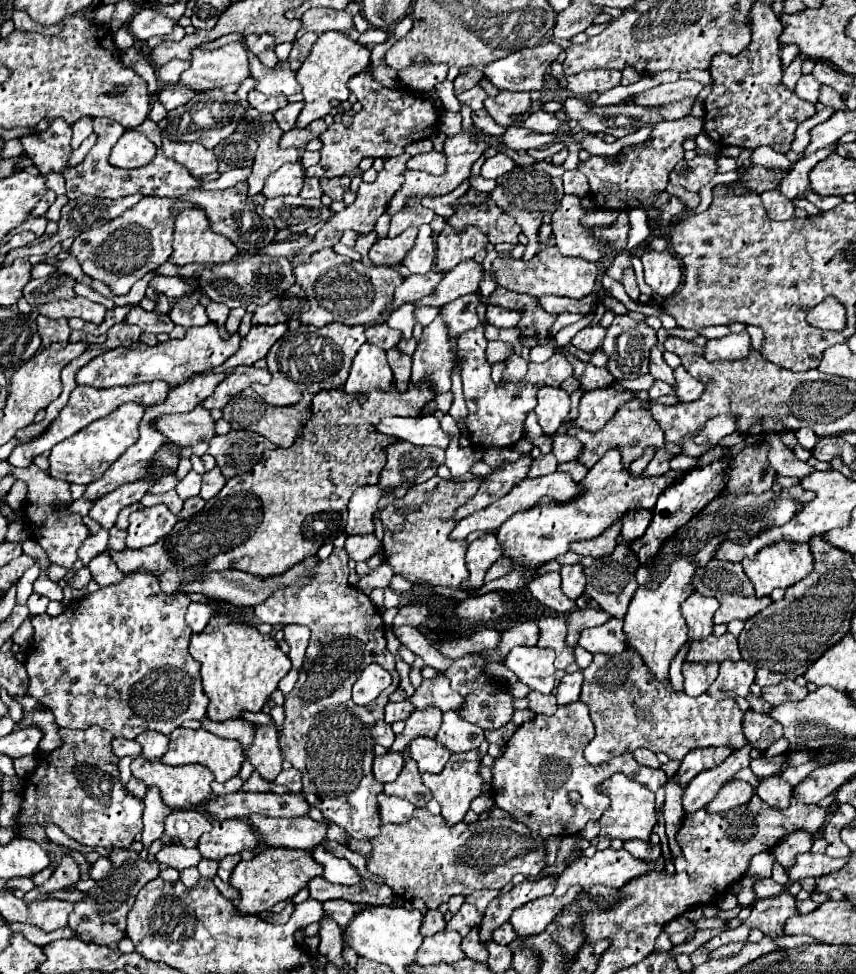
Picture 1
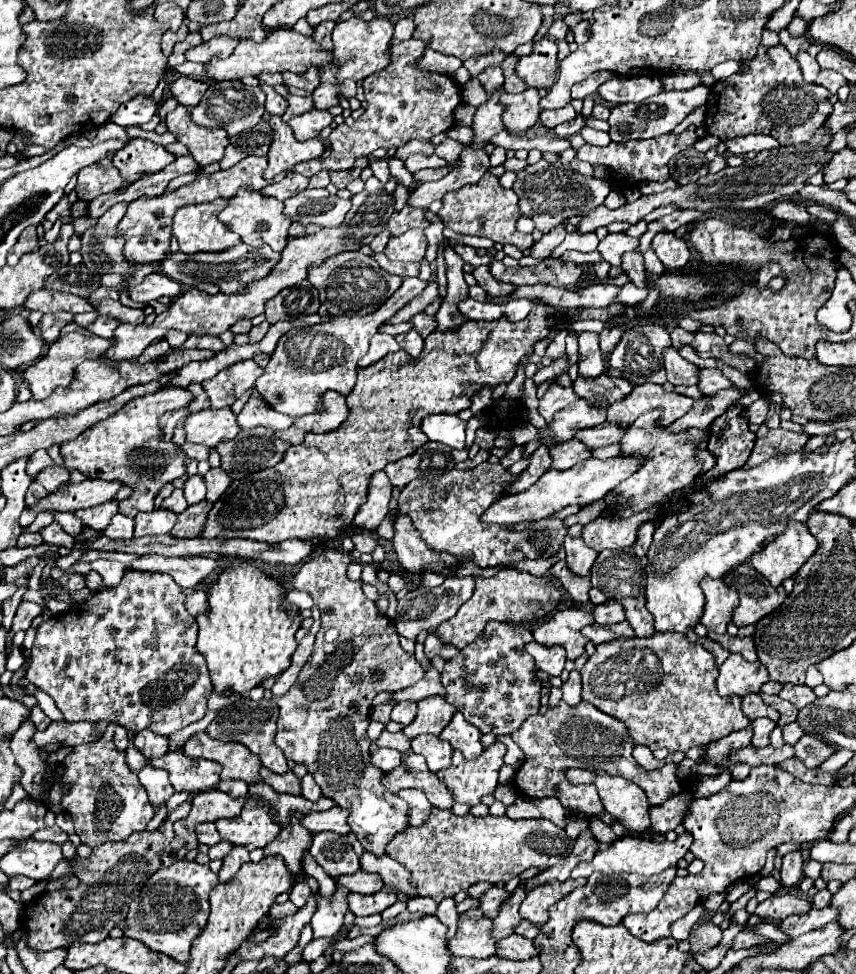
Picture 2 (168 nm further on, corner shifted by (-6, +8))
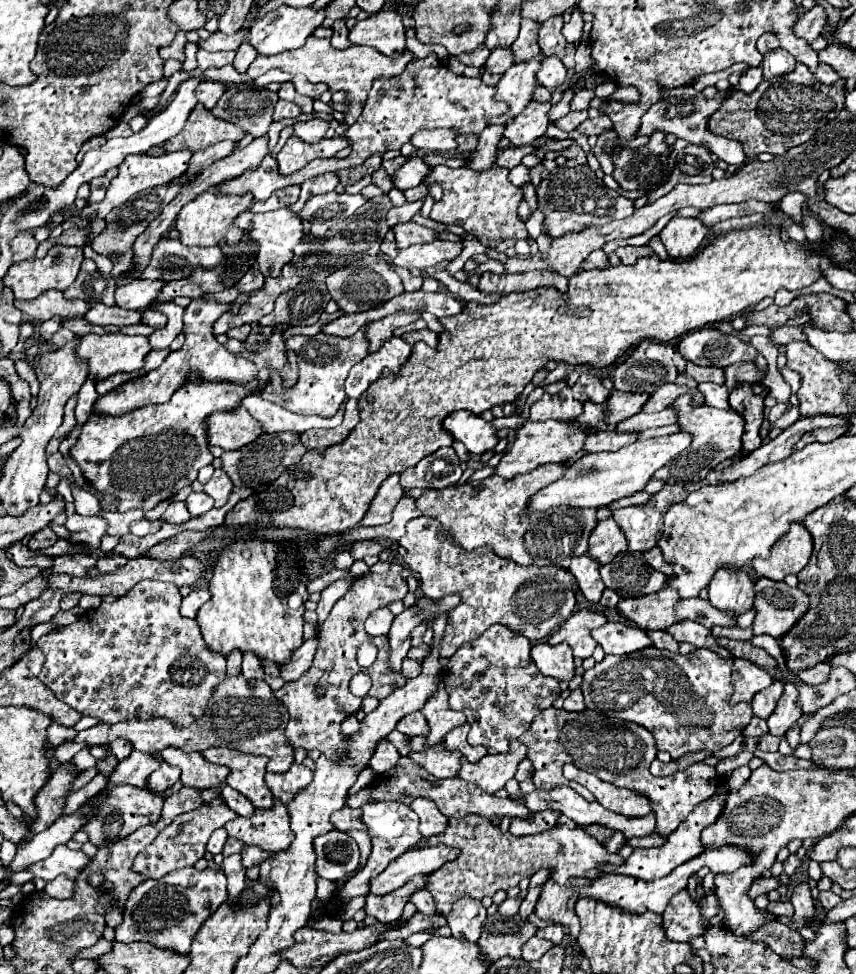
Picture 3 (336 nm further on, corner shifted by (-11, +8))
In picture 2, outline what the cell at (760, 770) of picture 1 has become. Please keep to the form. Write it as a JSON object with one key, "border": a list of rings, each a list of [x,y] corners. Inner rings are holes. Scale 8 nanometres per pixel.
{"border":[[[804,734],[796,744],[794,744],[794,756],[798,760],[804,762],[806,768],[816,768],[820,762],[824,762],[832,752],[834,748],[826,742],[822,742],[820,738],[816,736],[810,736],[810,734]]]}

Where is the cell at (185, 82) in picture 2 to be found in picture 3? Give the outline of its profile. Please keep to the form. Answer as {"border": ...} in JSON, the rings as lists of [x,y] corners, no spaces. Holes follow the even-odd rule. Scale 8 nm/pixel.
{"border":[[[203,82],[203,86],[199,86],[199,92],[197,92],[197,100],[205,104],[205,108],[213,108],[221,94],[227,90],[225,84],[219,84],[219,82]]]}

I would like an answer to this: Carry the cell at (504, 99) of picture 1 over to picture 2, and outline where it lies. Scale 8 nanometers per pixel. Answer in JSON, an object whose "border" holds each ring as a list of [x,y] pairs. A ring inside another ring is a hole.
{"border":[[[526,88],[520,94],[502,94],[500,96],[500,104],[504,106],[504,126],[510,134],[518,134],[524,132],[528,128],[532,128],[538,120],[540,114],[540,96],[538,90],[534,88]]]}

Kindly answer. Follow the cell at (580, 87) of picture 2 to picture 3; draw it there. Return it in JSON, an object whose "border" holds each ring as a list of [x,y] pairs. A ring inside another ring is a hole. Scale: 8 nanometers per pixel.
{"border":[[[585,88],[585,90],[579,90],[579,92],[573,96],[573,100],[571,100],[571,110],[587,110],[593,96],[595,96],[593,90],[587,90],[587,88]]]}

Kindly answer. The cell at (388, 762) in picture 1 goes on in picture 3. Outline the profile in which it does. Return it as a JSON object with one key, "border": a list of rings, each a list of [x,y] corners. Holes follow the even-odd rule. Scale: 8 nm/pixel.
{"border":[[[385,742],[385,744],[379,744],[377,750],[375,750],[375,756],[371,756],[371,762],[369,762],[369,768],[375,772],[375,774],[383,774],[387,770],[391,770],[397,760],[401,756],[397,754],[395,746],[391,742]]]}

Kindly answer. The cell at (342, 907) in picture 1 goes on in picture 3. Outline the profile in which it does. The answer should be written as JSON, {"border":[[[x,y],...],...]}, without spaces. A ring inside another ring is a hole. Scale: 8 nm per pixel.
{"border":[[[419,874],[419,876],[411,878],[405,886],[397,888],[395,892],[389,892],[385,896],[369,894],[367,904],[365,904],[365,912],[375,916],[383,924],[397,922],[403,912],[403,906],[409,902],[411,894],[415,894],[417,890],[423,890],[425,886],[427,886],[427,874]]]}

